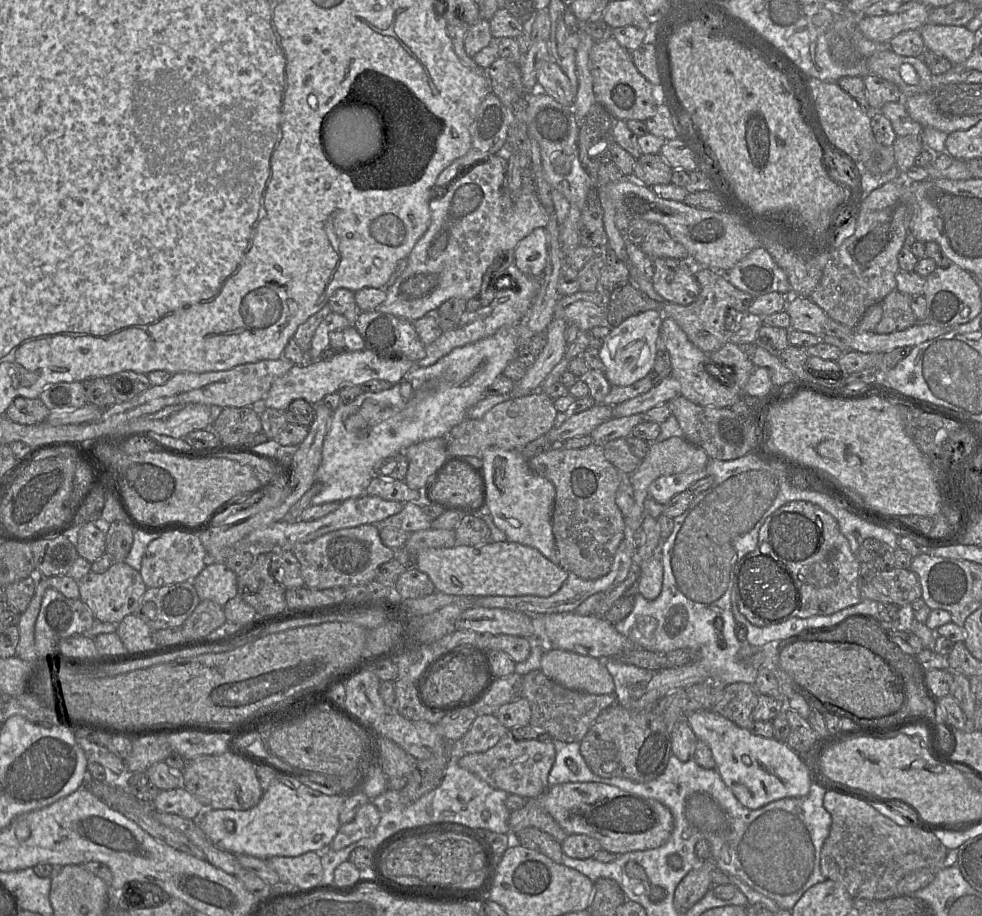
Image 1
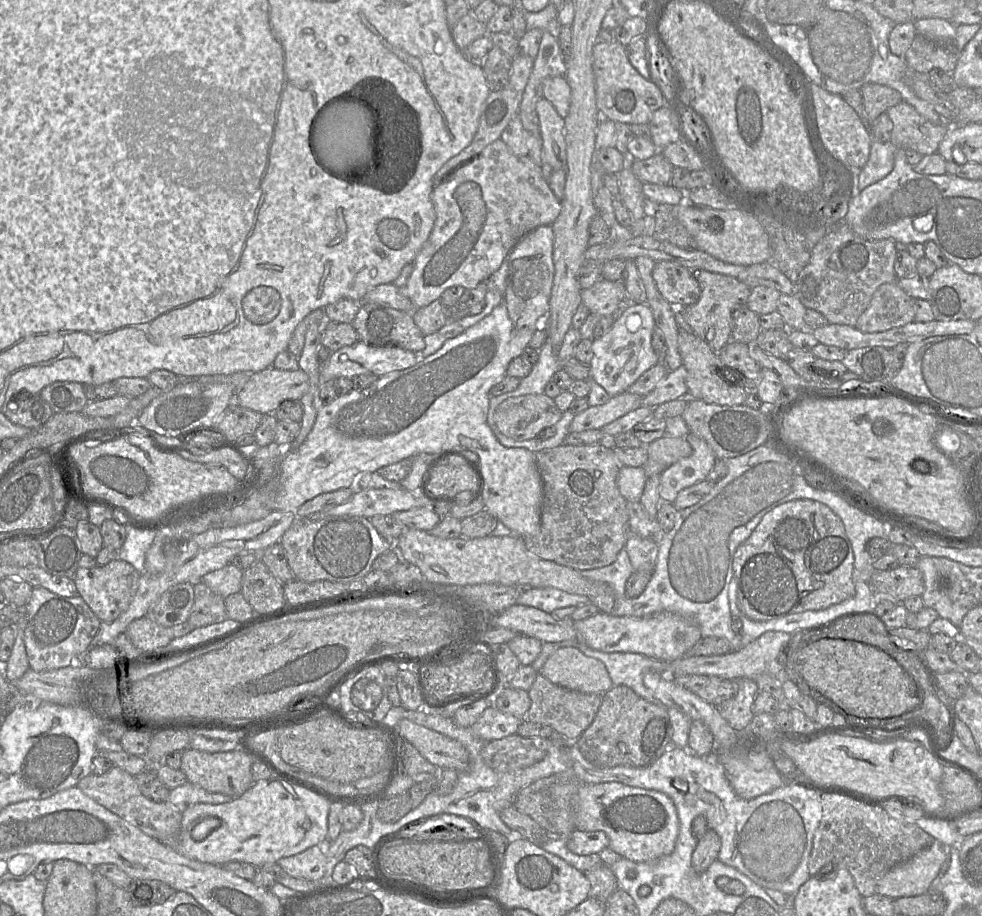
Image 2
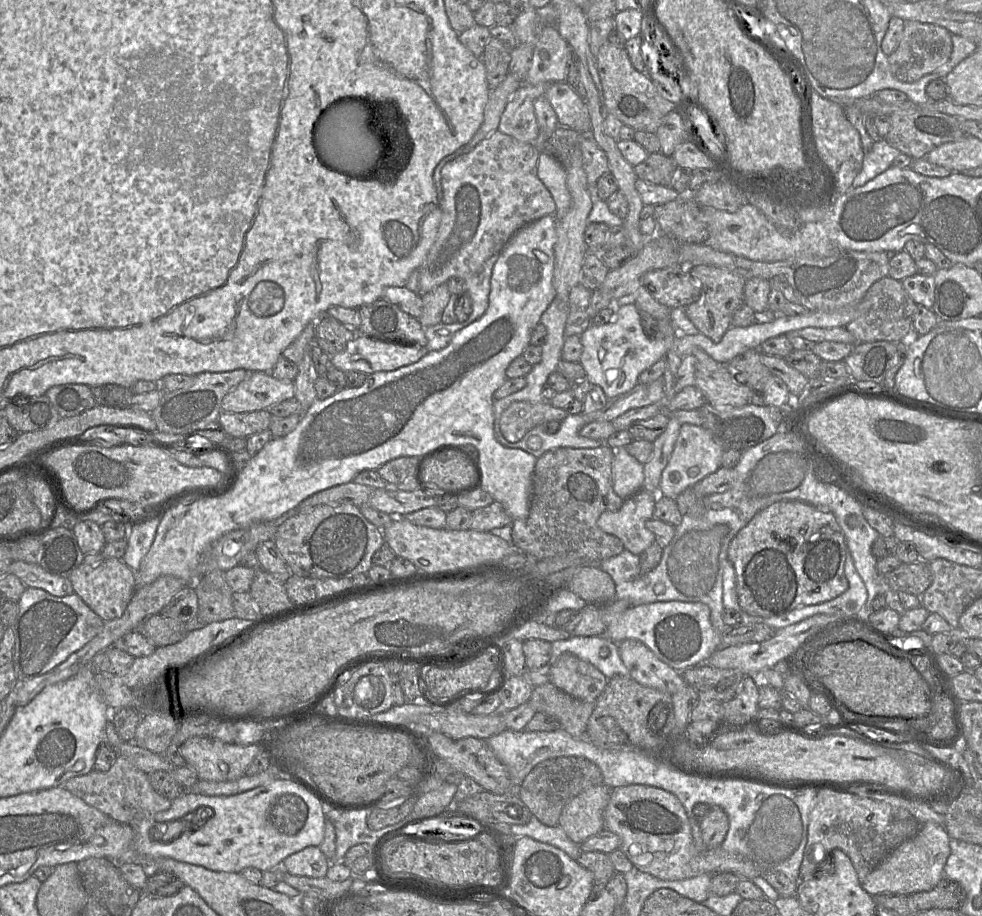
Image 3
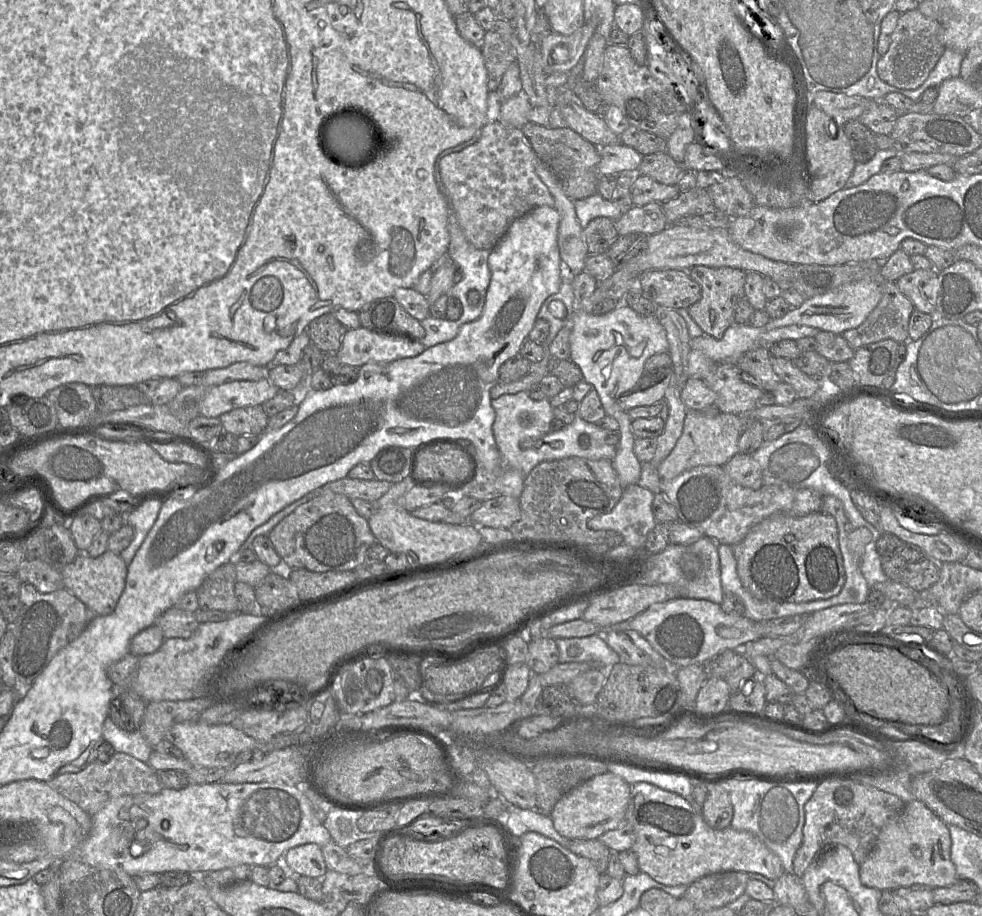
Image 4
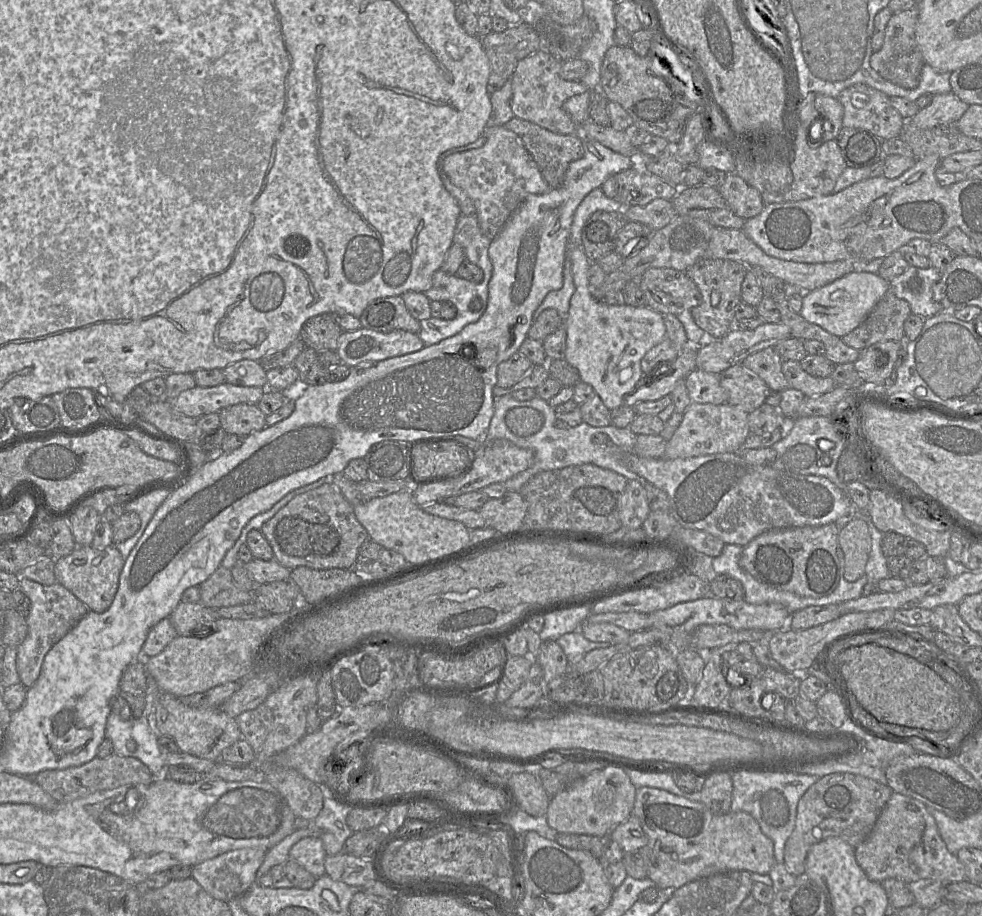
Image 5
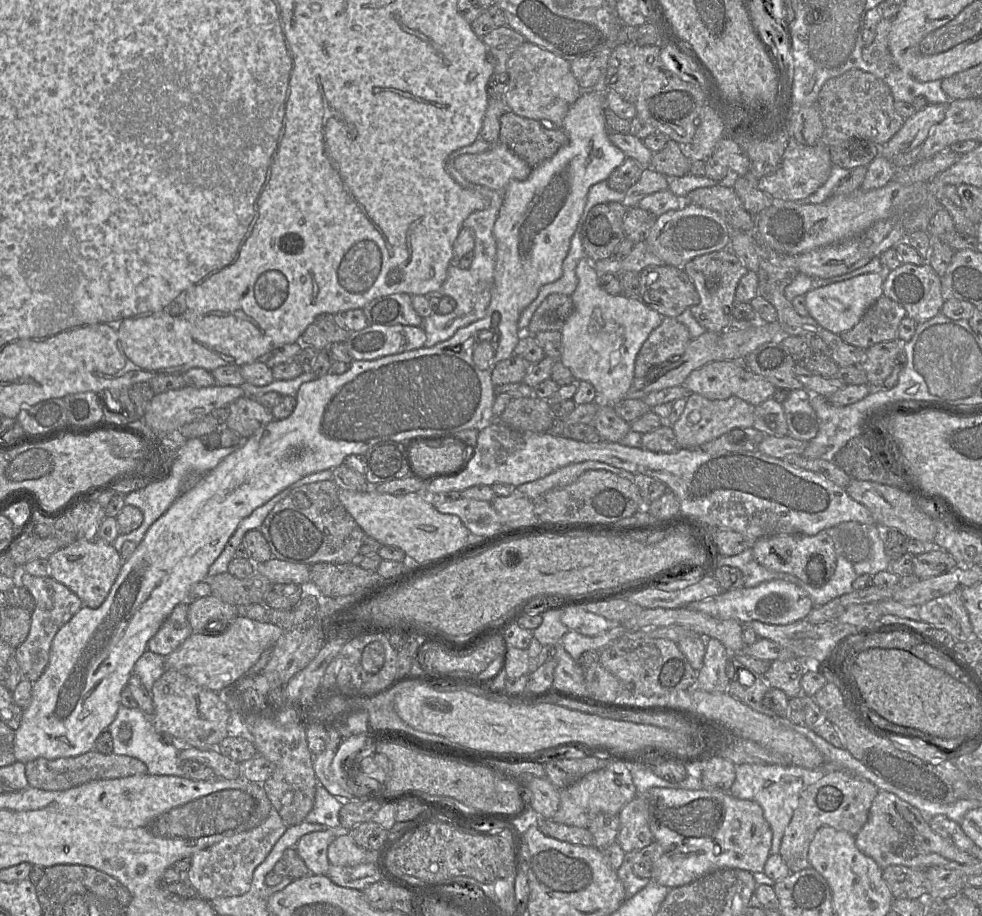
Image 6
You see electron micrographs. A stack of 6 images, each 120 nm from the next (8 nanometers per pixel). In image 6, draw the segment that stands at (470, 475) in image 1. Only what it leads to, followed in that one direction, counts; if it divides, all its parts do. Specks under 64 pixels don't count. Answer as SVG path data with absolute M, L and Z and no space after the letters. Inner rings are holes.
M454 434L426 442L407 444L408 462L421 479L437 473L452 472L467 459L464 444Z

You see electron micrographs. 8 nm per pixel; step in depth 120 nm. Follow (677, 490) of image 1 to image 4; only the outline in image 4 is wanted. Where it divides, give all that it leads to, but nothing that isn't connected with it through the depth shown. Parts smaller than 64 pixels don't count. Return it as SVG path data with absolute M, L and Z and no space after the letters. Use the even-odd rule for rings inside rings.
M687 410L680 438L671 453L657 467L660 479L662 481L671 480L683 472L697 466L724 466L734 455L738 453L738 440L742 432L742 419L736 414L721 412L714 417L707 417L701 411Z

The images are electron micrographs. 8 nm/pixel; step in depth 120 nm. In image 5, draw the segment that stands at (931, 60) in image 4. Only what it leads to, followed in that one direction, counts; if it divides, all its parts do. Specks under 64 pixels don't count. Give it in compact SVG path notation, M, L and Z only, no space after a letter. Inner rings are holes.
M917 6L893 13L886 29L883 46L870 58L871 67L884 79L901 86L912 89L918 86L920 74L924 66L924 58L916 40L916 28L919 17Z

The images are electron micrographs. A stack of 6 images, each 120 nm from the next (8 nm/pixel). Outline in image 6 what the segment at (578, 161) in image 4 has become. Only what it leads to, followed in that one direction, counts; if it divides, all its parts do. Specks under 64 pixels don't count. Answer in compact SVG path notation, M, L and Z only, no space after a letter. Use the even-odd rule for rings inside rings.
M510 110L500 118L499 142L532 169L551 158L567 139L562 128L518 116Z

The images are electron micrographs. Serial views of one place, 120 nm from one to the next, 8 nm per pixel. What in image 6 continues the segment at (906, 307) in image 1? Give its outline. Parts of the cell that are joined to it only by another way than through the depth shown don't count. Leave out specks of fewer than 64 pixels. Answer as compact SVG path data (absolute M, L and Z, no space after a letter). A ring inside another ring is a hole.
M882 295L853 328L839 335L844 342L866 350L879 342L898 340L898 327L906 316L902 305Z

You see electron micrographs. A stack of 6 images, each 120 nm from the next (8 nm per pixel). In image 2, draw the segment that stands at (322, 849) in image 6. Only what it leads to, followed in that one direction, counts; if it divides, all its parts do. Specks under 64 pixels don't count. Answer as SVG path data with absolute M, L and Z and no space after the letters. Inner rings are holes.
M314 845L293 856L276 862L287 874L305 880L322 880L326 872L326 856L318 845Z

